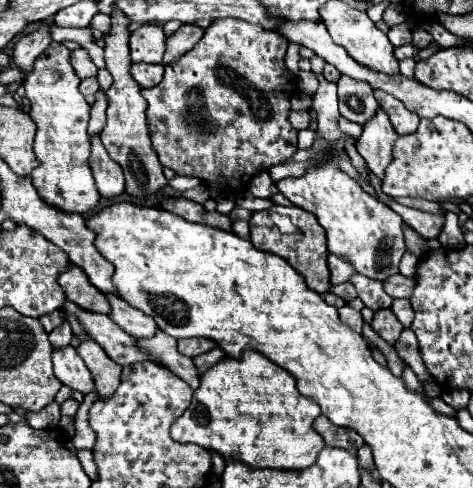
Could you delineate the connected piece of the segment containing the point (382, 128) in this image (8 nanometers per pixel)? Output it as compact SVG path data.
M378 105L376 115L364 123L364 131L356 143L358 153L364 157L366 165L378 179L384 177L384 169L392 161L392 147L396 139L398 135L386 111Z

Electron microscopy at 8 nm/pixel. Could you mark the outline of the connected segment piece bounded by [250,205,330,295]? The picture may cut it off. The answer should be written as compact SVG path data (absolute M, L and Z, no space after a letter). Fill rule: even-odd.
M274 205L270 211L256 211L250 217L250 241L256 249L260 251L268 251L268 253L276 253L282 259L286 259L296 271L300 271L300 275L304 275L306 285L324 295L330 289L330 279L328 279L328 265L326 265L326 257L328 257L328 249L326 249L326 235L324 229L320 227L320 223L316 221L314 215L310 215L308 211L302 211L298 207L282 207L282 205ZM272 209L280 215L288 215L290 221L298 227L298 233L280 233L278 227L270 221L270 213Z

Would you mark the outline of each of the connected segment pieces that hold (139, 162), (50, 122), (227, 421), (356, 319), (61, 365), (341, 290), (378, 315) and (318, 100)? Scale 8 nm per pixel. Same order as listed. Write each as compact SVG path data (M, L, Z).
M112 15L112 29L108 33L106 41L106 67L110 75L114 77L112 87L108 89L108 123L100 135L102 145L106 147L108 155L122 167L126 177L126 193L138 199L146 199L154 193L160 193L166 187L166 177L162 173L162 165L158 161L158 155L150 143L148 127L146 127L146 103L140 95L138 83L130 75L130 49L128 49L128 19L124 15Z
M50 43L48 53L36 59L34 71L26 75L24 89L30 99L30 117L36 123L36 143L34 153L40 167L32 171L32 181L38 195L52 207L64 213L88 213L96 209L100 193L94 187L94 177L88 167L90 157L90 137L88 119L90 105L78 91L80 79L70 63L70 49L64 43Z
M244 351L244 355L240 359L230 359L230 357L224 357L222 361L218 361L214 367L210 367L202 379L200 379L200 387L194 391L194 399L188 407L188 411L184 411L182 417L178 417L170 429L170 435L174 441L178 443L196 443L208 451L216 451L220 453L224 459L236 459L236 461L242 461L246 463L250 469L284 469L284 471L300 471L300 469L306 469L310 467L312 463L316 463L316 457L320 453L320 449L324 449L324 441L320 439L320 435L316 435L312 423L314 419L320 415L320 407L316 405L314 399L308 399L304 397L298 387L296 387L296 379L282 367L278 367L276 363L272 363L270 359L266 359L264 355L260 355L258 351Z
M344 305L342 309L338 309L338 313L340 313L340 319L342 319L342 323L346 323L346 325L348 325L348 327L352 327L354 331L362 333L362 325L364 325L364 321L362 321L362 315L360 315L360 311L352 309L350 305Z
M64 347L60 351L52 353L54 373L62 385L68 385L74 391L80 391L82 395L90 395L94 391L92 375L80 355L76 355L74 347Z
M346 281L346 283L342 283L342 285L336 285L336 287L332 287L330 291L332 291L334 295L342 297L346 303L348 303L350 299L358 297L358 295L356 295L356 289L354 289L354 285L352 285L352 283L348 283L348 281Z
M380 309L374 313L374 319L372 319L372 329L390 345L394 345L402 333L402 325L400 321L396 319L396 315L392 313L392 309Z
M320 81L318 91L312 95L312 111L316 113L318 127L316 134L326 141L334 142L342 135L338 127L338 95L336 95L336 83Z

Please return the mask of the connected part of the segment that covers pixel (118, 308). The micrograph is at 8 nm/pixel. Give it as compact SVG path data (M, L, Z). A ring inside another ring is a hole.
M106 295L108 301L112 303L112 321L118 323L128 335L136 339L148 339L154 337L158 331L158 325L150 315L144 315L140 309L128 305L124 299L118 295Z

